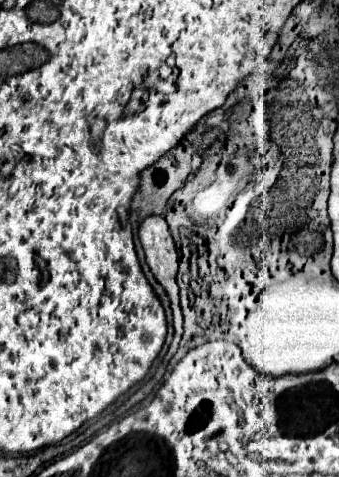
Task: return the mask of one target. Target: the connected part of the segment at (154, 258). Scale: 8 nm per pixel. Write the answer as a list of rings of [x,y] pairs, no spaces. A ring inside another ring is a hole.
[[[147,216],[139,226],[139,240],[143,244],[145,258],[147,258],[151,272],[165,286],[165,290],[171,298],[175,336],[173,336],[173,342],[169,346],[167,356],[164,356],[162,361],[162,363],[169,363],[177,352],[183,336],[183,312],[179,306],[179,288],[175,282],[177,250],[175,250],[175,242],[171,238],[167,220],[163,216]]]

